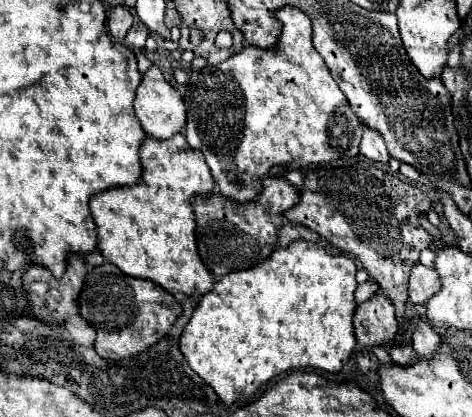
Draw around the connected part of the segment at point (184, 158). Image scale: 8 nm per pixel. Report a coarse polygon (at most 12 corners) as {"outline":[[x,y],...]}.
{"outline":[[146,137],[138,183],[90,197],[98,251],[172,295],[214,277],[196,251],[204,155]]}

